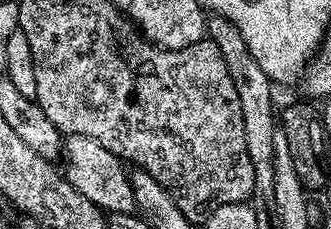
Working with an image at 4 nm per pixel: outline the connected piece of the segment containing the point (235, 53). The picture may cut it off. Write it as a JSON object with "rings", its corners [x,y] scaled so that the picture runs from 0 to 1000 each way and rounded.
{"rings":[[[634,70],[625,92],[625,162],[650,188],[650,205],[662,205],[662,223],[674,223],[674,275],[686,275],[686,328],[698,328],[698,362],[710,362],[710,402],[722,410],[722,467],[734,467],[734,590],[746,590],[746,677],[758,677],[758,712],[770,729],[764,860],[779,900],[822,900],[831,834],[825,594],[843,572],[831,476],[825,493],[828,358],[813,349],[795,293],[770,275],[770,240],[746,223],[746,188],[734,188],[734,153],[722,153],[722,118],[710,118],[698,83]]]}

